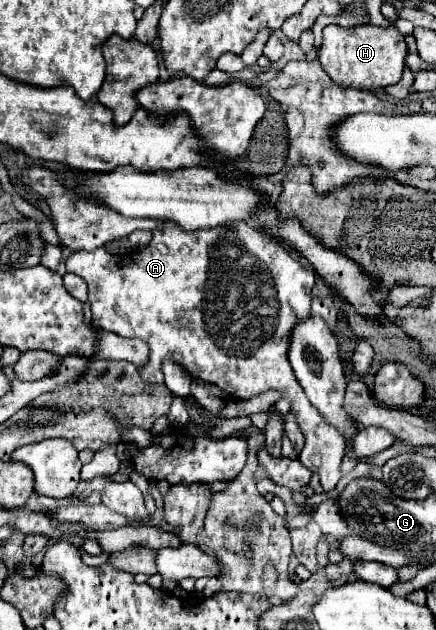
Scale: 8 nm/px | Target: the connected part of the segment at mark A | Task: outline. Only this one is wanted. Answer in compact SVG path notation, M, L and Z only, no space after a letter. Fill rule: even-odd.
M167 221L161 231L153 231L151 243L141 251L123 257L111 255L103 247L97 251L75 251L67 257L65 265L67 271L83 277L89 285L95 327L121 337L139 337L149 343L149 363L139 369L145 383L161 383L161 361L167 357L183 365L191 377L217 385L233 399L249 399L269 389L281 391L283 397L293 401L291 413L297 417L307 439L299 461L319 475L325 491L337 487L343 477L341 461L345 441L341 439L341 433L309 403L287 359L289 327L311 313L311 289L315 285L313 269L303 267L285 251L285 247L281 247L281 243L265 237L257 227L249 227L247 221L223 223L209 231L183 231L177 223Z

